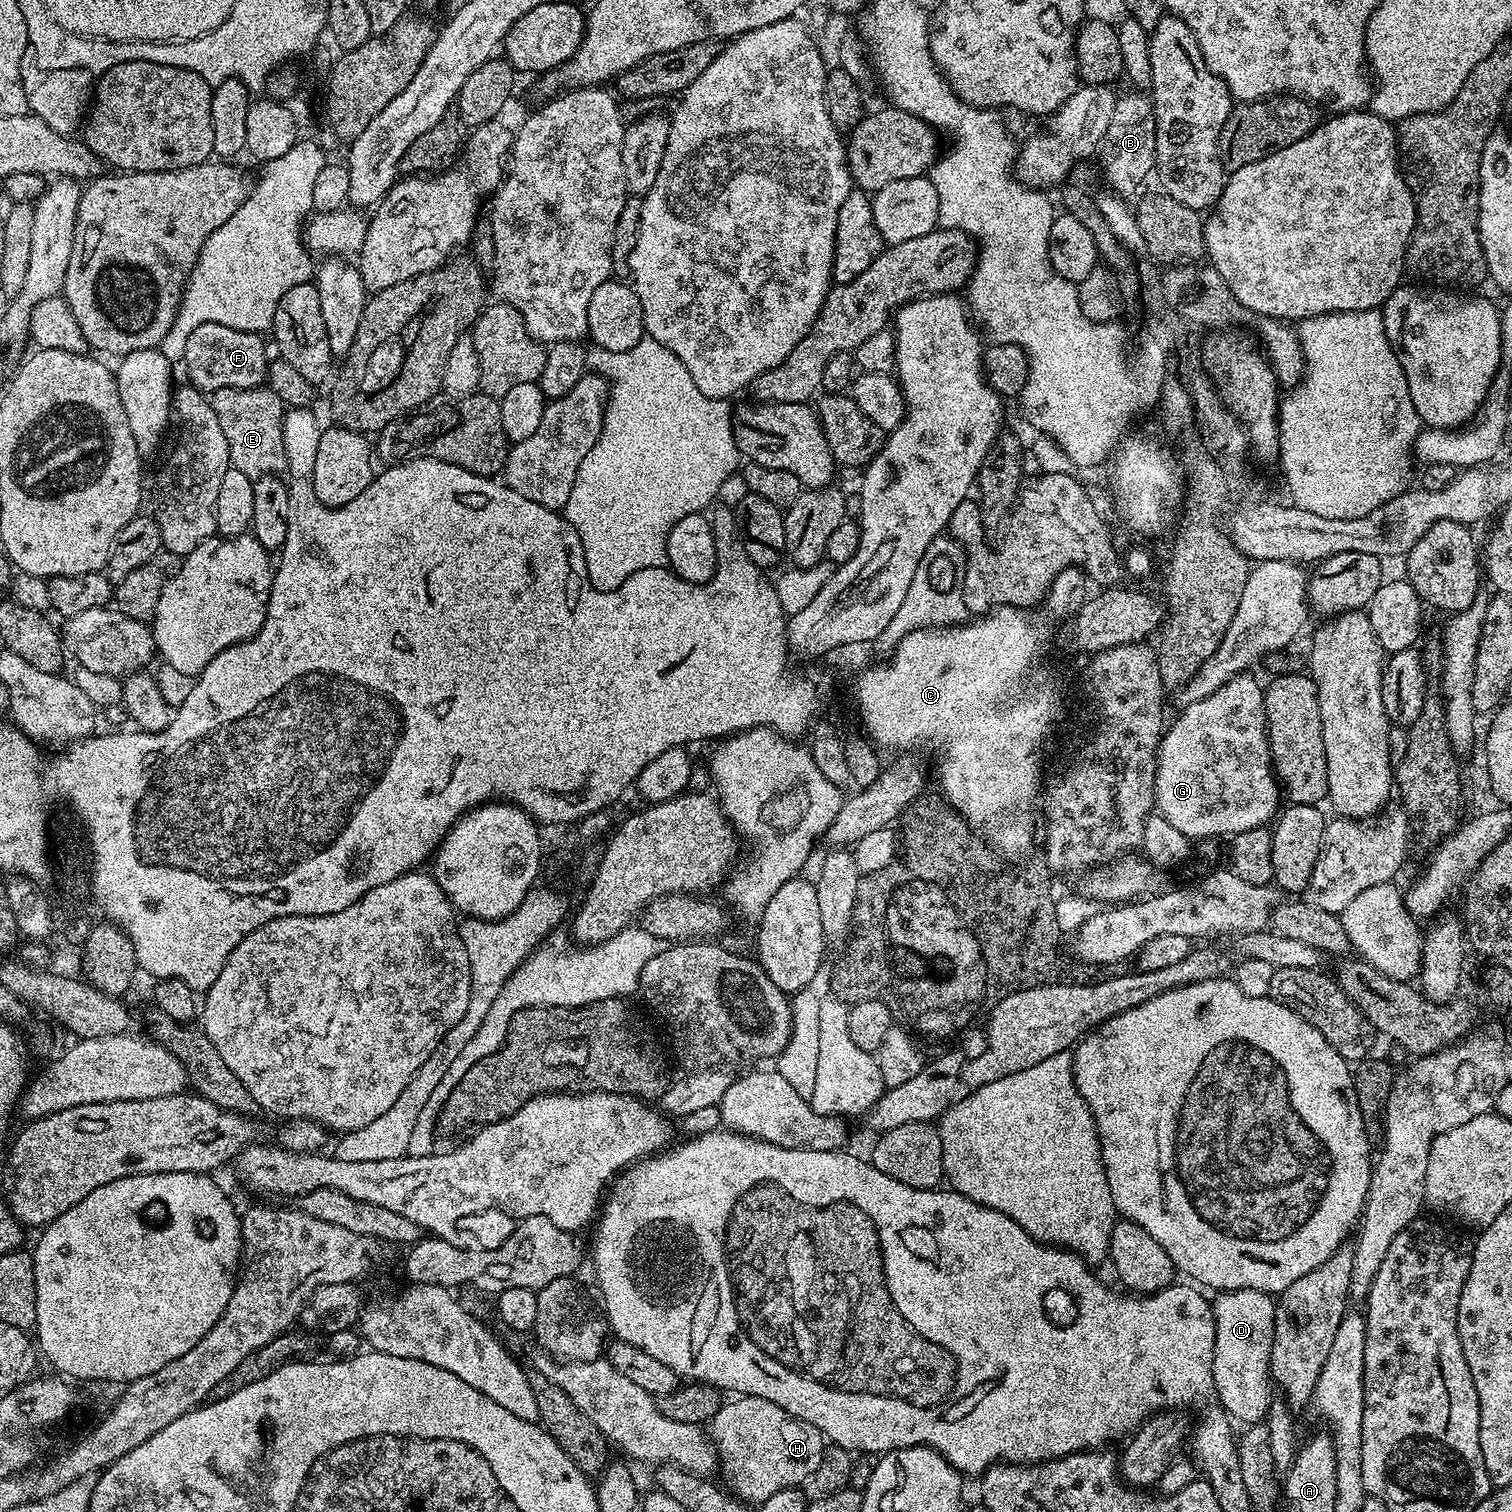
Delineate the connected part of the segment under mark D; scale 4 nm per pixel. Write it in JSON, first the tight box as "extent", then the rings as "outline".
{"extent":[1212,1288,1276,1424],"outline":[[[1243,1288],[1232,1292],[1221,1291],[1215,1296],[1212,1300],[1212,1316],[1215,1318],[1215,1344],[1214,1362],[1212,1363],[1212,1382],[1215,1397],[1219,1398],[1219,1400],[1217,1400],[1219,1405],[1222,1409],[1224,1409],[1225,1413],[1231,1419],[1235,1420],[1236,1418],[1242,1421],[1242,1424],[1261,1423],[1268,1413],[1271,1401],[1274,1399],[1274,1394],[1270,1392],[1270,1390],[1272,1391],[1272,1386],[1270,1383],[1270,1373],[1268,1371],[1268,1366],[1269,1354],[1271,1354],[1273,1346],[1273,1326],[1274,1318],[1276,1317],[1275,1301],[1269,1293],[1262,1291],[1250,1291],[1249,1288]]]}

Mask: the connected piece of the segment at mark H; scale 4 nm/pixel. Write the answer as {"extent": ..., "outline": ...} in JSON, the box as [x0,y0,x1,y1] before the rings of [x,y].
{"extent":[706,1396,826,1506],"outline":[[[741,1396],[721,1403],[718,1414],[708,1421],[706,1431],[716,1448],[719,1467],[724,1472],[724,1480],[733,1496],[752,1506],[759,1506],[770,1498],[770,1494],[778,1494],[778,1490],[795,1488],[803,1485],[803,1480],[811,1481],[818,1470],[818,1462],[822,1462],[822,1454],[826,1447],[826,1438],[810,1422],[799,1420],[790,1415],[782,1406],[757,1396]]]}

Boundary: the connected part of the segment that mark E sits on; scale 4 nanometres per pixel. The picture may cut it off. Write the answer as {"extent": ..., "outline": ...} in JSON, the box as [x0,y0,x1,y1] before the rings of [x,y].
{"extent":[210,388,286,481],"outline":[[[223,388],[211,393],[210,399],[218,417],[218,426],[222,426],[222,434],[226,438],[231,467],[242,470],[242,474],[252,481],[285,471],[286,446],[282,442],[282,422],[286,405],[272,388]]]}

